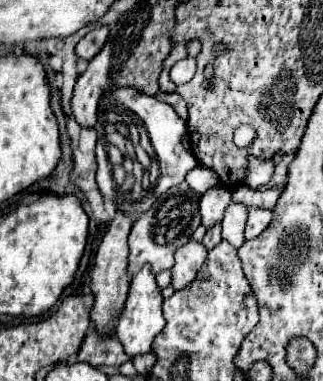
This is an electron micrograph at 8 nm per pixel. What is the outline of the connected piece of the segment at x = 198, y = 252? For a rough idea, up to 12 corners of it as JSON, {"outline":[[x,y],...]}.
{"outline":[[189,239],[175,251],[171,285],[187,287],[207,257],[205,245]]}

